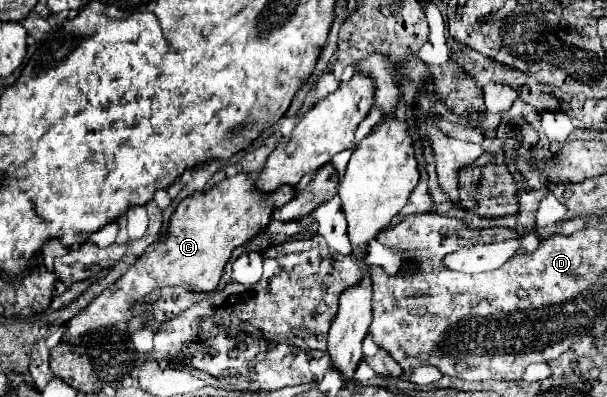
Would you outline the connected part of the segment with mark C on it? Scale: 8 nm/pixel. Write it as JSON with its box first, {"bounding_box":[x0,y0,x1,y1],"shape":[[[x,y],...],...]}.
{"bounding_box":[62,174,294,344],"shape":[[[236,174],[218,182],[208,192],[194,192],[186,196],[174,210],[166,234],[158,242],[150,244],[146,252],[128,266],[126,273],[112,288],[98,294],[84,310],[64,322],[62,342],[80,344],[88,330],[100,326],[114,326],[118,322],[130,322],[134,316],[134,304],[154,290],[168,286],[188,286],[192,292],[212,292],[224,274],[224,266],[232,256],[232,250],[252,240],[262,226],[270,222],[272,210],[290,202],[294,196],[292,186],[282,186],[274,192],[260,192],[254,188],[254,178],[248,174]]]}

